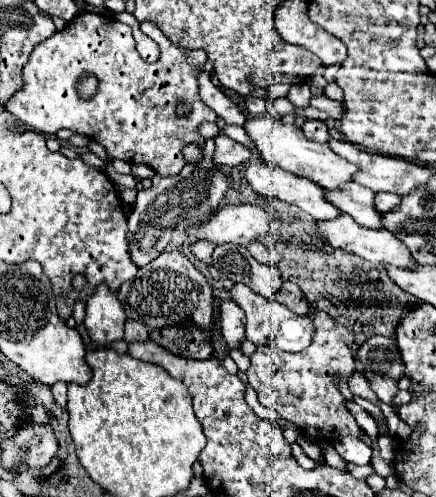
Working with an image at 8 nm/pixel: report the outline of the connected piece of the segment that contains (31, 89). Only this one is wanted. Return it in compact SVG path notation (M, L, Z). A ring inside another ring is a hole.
M80 12L62 32L52 34L50 38L46 38L40 46L36 46L32 50L30 60L22 68L22 88L16 90L8 98L6 110L16 120L20 120L22 124L30 126L36 132L56 134L58 130L68 128L76 134L84 134L84 136L96 140L98 144L102 144L110 158L120 158L130 164L146 164L162 176L178 174L186 166L186 158L182 154L184 148L188 144L196 144L202 148L206 142L198 132L200 124L218 120L218 114L214 110L210 110L198 94L198 90L200 90L198 74L204 72L206 52L204 50L184 52L184 50L176 48L174 44L170 44L170 40L166 40L166 36L154 24L142 22L139 27L146 36L150 36L160 46L162 54L160 54L158 62L154 62L154 64L144 62L140 58L140 54L136 52L132 28L128 24L122 24L116 18L106 16L106 14ZM82 74L94 74L100 80L96 96L90 98L88 102L82 102L80 98L76 98L76 80ZM180 102L190 106L190 114L178 116L176 106Z

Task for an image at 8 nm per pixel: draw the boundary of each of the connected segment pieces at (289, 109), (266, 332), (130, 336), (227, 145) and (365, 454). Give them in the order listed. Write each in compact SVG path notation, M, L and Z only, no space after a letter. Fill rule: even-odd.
M282 96L282 98L276 98L276 100L270 102L270 110L268 112L274 118L282 118L284 114L294 114L294 104L286 96Z
M234 284L228 292L230 292L232 300L246 312L246 338L250 342L254 342L256 346L268 344L268 346L276 346L286 352L300 352L310 344L312 322L306 316L298 316L274 300L266 300L264 296L256 294L254 290L250 290L244 284Z
M126 322L126 328L124 328L124 340L126 342L146 342L148 340L148 330L144 324L138 324L138 322Z
M226 134L216 136L216 152L214 152L216 164L226 164L226 166L238 166L250 160L250 150L244 148L242 144L234 142Z
M344 438L344 440L338 440L334 444L336 452L350 464L358 464L358 466L364 466L364 464L370 464L370 456L372 456L372 448L362 442L362 440L352 440L352 438Z

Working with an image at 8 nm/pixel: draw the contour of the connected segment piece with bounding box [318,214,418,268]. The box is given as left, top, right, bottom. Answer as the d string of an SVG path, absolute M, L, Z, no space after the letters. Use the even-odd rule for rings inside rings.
M348 214L344 216L338 216L336 220L326 220L326 222L318 222L318 232L320 232L320 238L324 242L328 242L330 246L334 248L342 248L346 252L352 252L360 258L366 258L370 260L372 264L392 264L392 266L398 266L398 268L416 268L418 262L410 256L408 248L388 230L370 230L370 228L364 228L360 226L358 222L354 222Z

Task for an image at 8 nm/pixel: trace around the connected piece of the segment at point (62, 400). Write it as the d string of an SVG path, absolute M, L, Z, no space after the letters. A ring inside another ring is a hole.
M56 382L56 384L52 386L52 394L54 394L54 400L58 402L58 406L60 406L60 408L66 408L66 404L68 404L66 392L68 392L68 386L66 386L64 382Z

